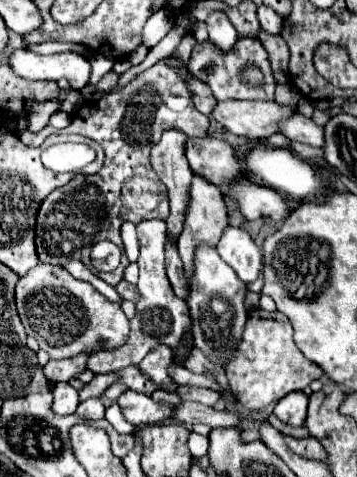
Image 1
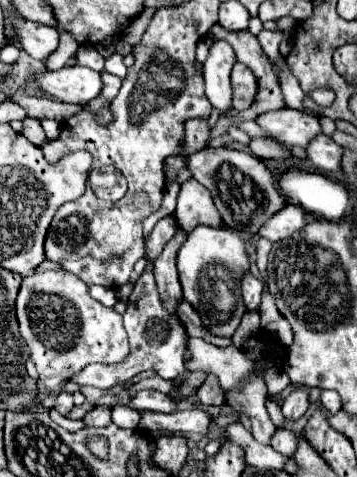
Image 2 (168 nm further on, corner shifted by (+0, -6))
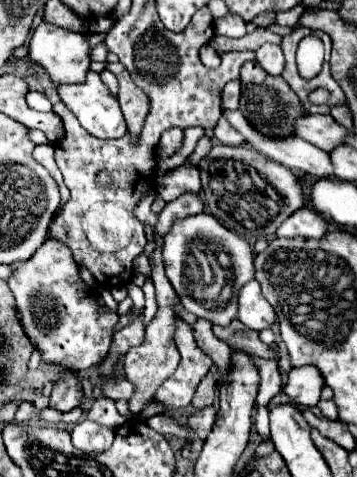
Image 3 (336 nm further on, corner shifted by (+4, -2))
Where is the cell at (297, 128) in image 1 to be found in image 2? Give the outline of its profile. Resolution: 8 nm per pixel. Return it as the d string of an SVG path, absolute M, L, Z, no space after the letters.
M321 134L313 140L309 140L309 144L305 146L307 158L325 172L339 172L339 160L341 160L341 146L337 146L329 136Z

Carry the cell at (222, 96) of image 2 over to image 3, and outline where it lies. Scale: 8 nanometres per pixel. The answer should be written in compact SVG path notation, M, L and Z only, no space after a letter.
M223 112L223 116L227 116L227 120L231 122L231 126L243 134L243 138L253 144L263 156L291 168L291 170L299 170L303 174L309 174L313 178L333 178L333 166L329 160L329 154L319 150L317 146L291 136L291 138L267 138L261 136L247 120L241 112Z

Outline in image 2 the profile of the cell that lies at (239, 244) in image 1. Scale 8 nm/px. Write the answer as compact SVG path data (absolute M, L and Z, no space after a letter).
M245 270L243 276L241 276L241 292L243 292L243 300L245 300L247 310L257 310L259 308L261 290L263 290L263 284L249 270Z

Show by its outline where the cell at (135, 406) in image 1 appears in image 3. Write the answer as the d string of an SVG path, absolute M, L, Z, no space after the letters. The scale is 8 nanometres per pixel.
M207 406L203 410L197 410L191 418L187 428L191 428L199 438L207 438L207 434L213 428L213 420L217 418L217 410L213 406Z

